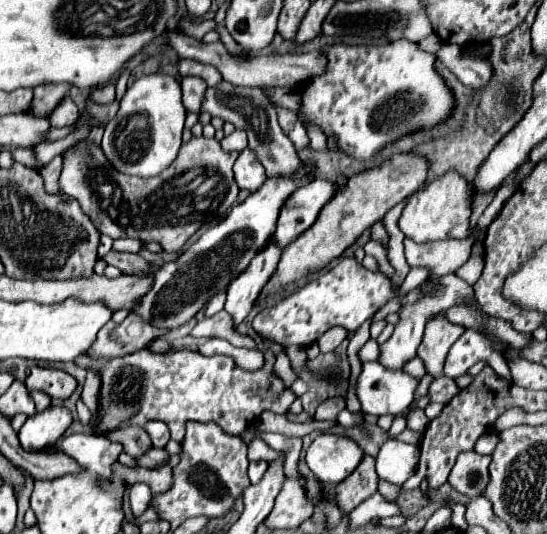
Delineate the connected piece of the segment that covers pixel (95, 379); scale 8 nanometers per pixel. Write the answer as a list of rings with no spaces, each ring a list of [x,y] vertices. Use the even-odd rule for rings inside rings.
[[[88,370],[88,378],[82,390],[82,400],[90,408],[90,412],[98,410],[98,392],[100,392],[100,376],[96,370]]]

